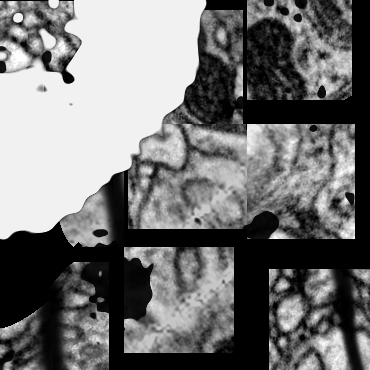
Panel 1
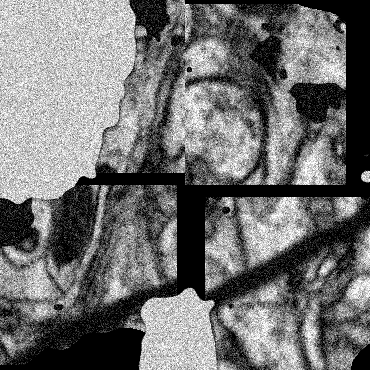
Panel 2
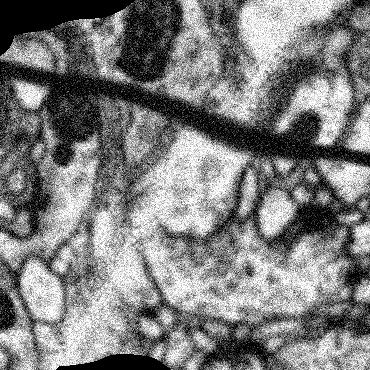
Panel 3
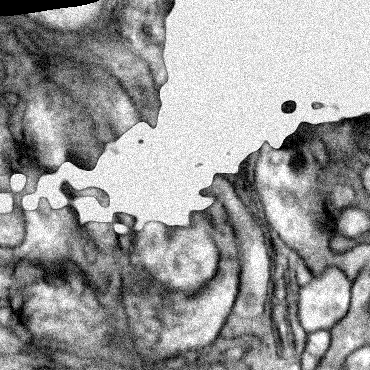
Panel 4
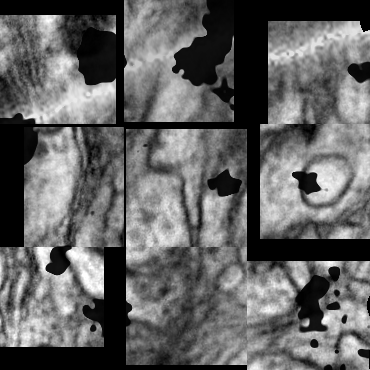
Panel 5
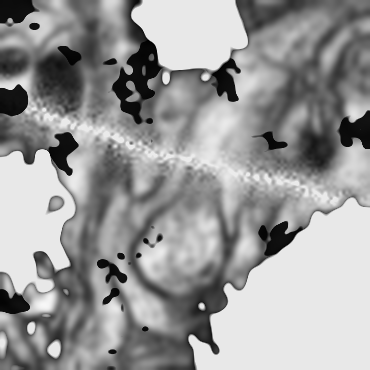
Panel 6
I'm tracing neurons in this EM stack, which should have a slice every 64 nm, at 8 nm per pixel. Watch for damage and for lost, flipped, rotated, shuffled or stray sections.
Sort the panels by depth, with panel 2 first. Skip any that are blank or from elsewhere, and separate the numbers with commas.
2, 6, 5, 4, 1, 3

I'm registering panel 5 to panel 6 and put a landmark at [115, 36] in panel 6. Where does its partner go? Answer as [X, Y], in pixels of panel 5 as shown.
[58, 49]

